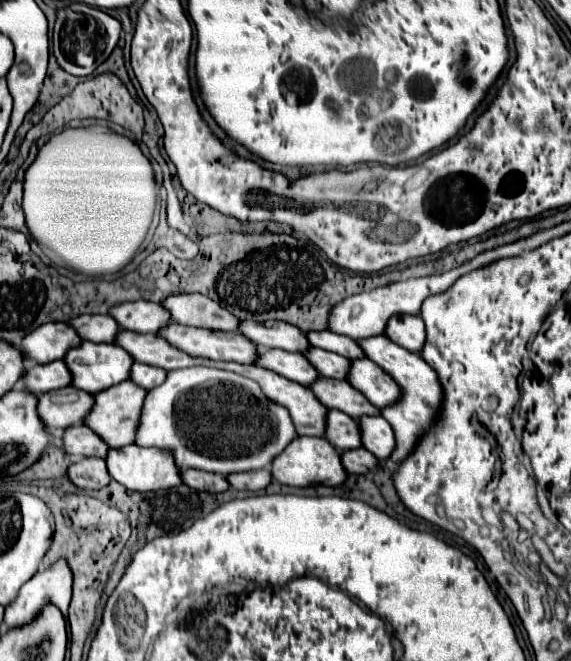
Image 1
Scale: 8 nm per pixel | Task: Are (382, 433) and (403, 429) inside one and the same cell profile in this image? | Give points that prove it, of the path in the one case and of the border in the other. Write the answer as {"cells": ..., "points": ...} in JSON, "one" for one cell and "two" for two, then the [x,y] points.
{"cells":"two","points":[[380,415],[388,421],[395,436],[395,448],[388,461]]}

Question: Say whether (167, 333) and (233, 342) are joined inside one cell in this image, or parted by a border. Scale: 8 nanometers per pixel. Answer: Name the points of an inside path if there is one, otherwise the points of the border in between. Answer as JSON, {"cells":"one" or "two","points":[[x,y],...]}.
{"cells":"one","points":[[188,337]]}

